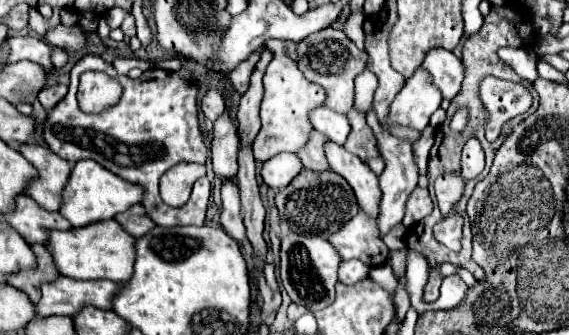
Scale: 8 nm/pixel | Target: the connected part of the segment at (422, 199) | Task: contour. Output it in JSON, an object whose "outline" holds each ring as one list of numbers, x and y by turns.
{"outline":[[416,187,412,191,412,195,408,197,408,207,406,207,406,215,404,215,404,225,410,227,414,223,418,223,422,217,426,217,432,213,433,203,429,195,428,189]]}

